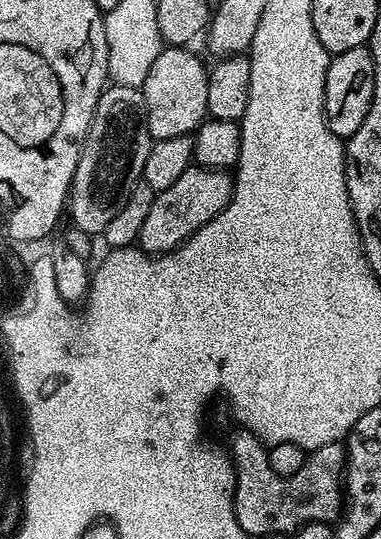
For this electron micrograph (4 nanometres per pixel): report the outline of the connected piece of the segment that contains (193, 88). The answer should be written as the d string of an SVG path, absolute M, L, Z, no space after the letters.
M163 46L160 57L148 69L148 77L144 77L144 85L140 88L146 106L146 120L151 140L171 139L181 135L193 136L198 127L206 122L208 116L208 67L202 64L186 47Z

